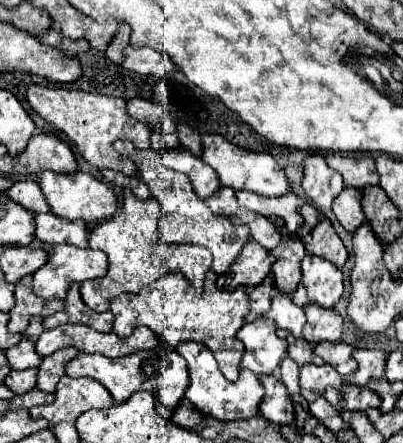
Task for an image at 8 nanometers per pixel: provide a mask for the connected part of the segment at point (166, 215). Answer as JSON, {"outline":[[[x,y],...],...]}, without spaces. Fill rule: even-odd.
{"outline":[[[117,140],[117,142],[113,142],[113,148],[119,154],[123,154],[135,162],[135,166],[141,174],[141,180],[151,188],[153,196],[159,200],[159,208],[161,208],[159,238],[167,244],[201,244],[201,246],[209,248],[209,252],[213,254],[213,262],[215,262],[215,274],[217,276],[225,274],[229,270],[229,266],[235,262],[235,258],[239,256],[245,242],[249,242],[249,228],[237,226],[237,224],[229,222],[229,218],[225,218],[225,216],[213,214],[209,210],[209,206],[205,206],[205,202],[201,198],[197,198],[197,194],[193,194],[193,188],[189,186],[189,178],[185,178],[185,174],[181,174],[181,172],[167,168],[161,160],[161,154],[155,152],[153,148],[139,150],[129,140]]]}

